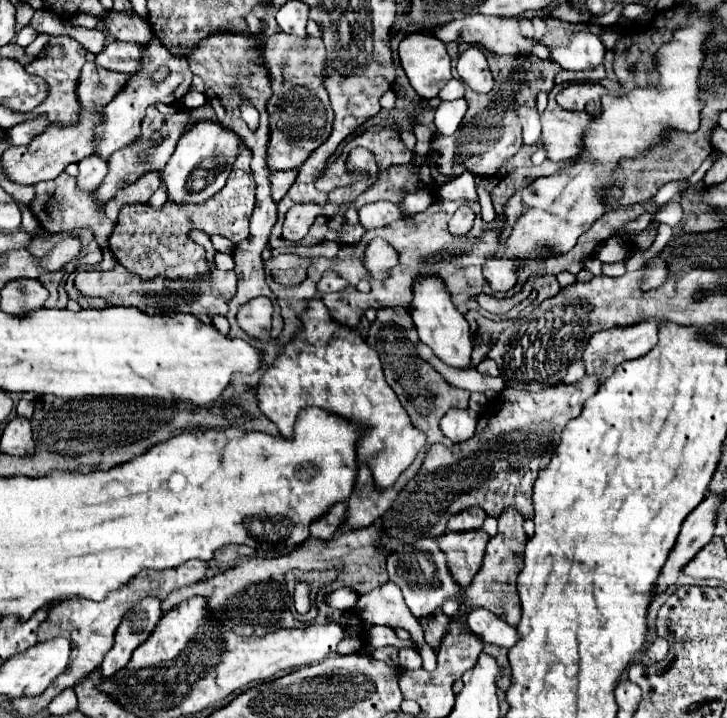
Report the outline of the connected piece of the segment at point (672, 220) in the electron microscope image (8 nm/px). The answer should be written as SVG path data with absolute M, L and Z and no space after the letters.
M681 194L674 196L656 215L654 222L676 226L683 220L684 214L681 207Z

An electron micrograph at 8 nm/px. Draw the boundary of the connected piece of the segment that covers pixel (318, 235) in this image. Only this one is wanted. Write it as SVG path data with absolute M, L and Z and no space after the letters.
M320 219L315 221L310 227L308 235L305 237L305 245L312 246L318 243L318 241L325 235L328 231L327 221Z

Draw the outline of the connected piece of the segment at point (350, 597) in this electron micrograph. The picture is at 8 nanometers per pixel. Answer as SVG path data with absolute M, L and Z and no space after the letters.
M338 589L338 591L334 591L334 593L330 593L330 595L326 597L326 605L334 607L334 609L350 611L350 609L356 607L358 597L360 597L360 595L358 595L356 591L352 591L352 589Z

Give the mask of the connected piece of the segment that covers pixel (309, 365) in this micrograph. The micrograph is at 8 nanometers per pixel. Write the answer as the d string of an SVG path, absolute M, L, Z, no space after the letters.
M314 297L308 303L308 307L300 313L300 317L302 317L300 333L296 333L296 337L282 347L276 361L260 377L260 383L256 387L256 399L258 399L260 411L280 429L280 435L284 437L292 435L296 413L306 405L322 407L340 417L346 417L348 421L368 427L368 431L358 441L358 461L368 463L378 489L386 489L394 485L400 473L414 461L416 453L426 445L426 435L412 427L408 413L404 411L396 393L384 379L378 351L366 343L360 331L348 329L344 325L336 325L336 321L332 321L328 313L328 307L318 297Z

